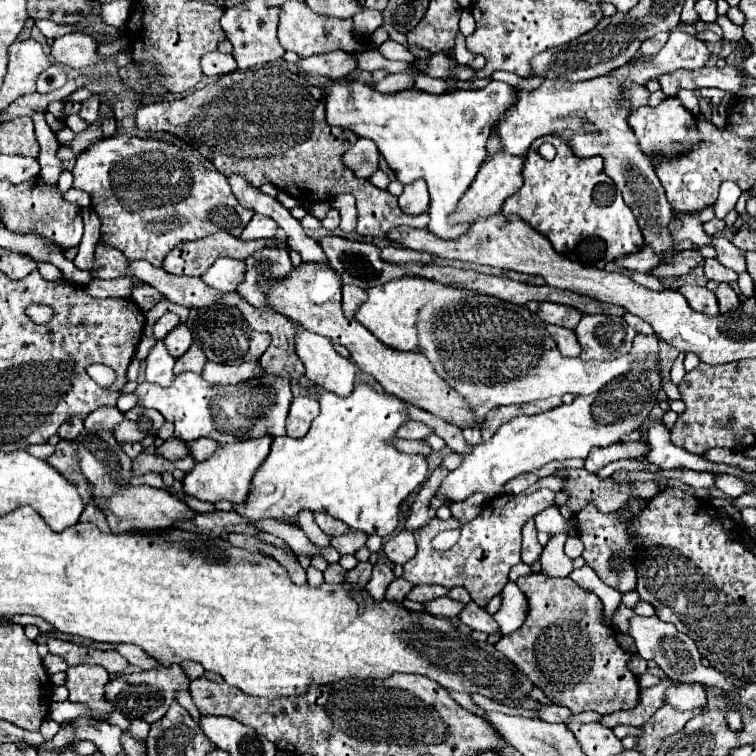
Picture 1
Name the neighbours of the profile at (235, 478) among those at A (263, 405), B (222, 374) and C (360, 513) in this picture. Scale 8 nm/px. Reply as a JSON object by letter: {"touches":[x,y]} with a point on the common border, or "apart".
{"A":{"touches":[248,439]},"B":"apart","C":{"touches":[253,475]}}

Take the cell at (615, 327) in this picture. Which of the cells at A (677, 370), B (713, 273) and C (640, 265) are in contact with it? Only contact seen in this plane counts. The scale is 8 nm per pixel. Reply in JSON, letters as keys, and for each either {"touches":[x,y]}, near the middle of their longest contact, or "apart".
{"A":"apart","B":"apart","C":"apart"}

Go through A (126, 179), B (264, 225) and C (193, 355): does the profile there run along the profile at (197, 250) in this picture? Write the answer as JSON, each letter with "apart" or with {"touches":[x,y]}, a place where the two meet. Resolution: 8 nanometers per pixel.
{"A":{"touches":[180,244]},"B":{"touches":[255,240]},"C":"apart"}

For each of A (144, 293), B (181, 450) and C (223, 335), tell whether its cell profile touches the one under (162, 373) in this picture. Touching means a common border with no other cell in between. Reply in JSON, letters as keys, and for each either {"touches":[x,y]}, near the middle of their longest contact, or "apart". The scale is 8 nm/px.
{"A":"apart","B":"apart","C":"apart"}

